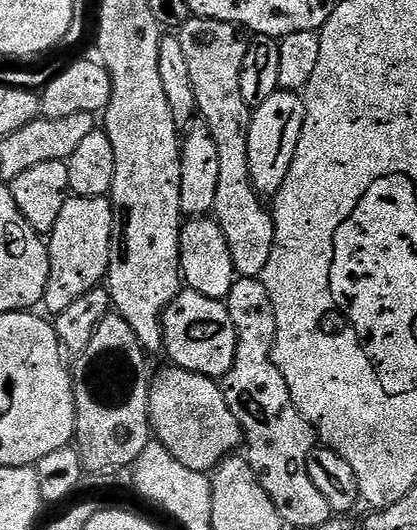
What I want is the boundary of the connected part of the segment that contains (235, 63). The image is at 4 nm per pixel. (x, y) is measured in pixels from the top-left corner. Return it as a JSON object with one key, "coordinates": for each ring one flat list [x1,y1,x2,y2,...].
{"coordinates":[[193,17,186,21,186,25,178,28,178,34,190,68,199,118,210,129,214,145,218,145,218,197,214,212,216,224,222,233,226,233,226,245,230,245,230,261,234,261,237,276,241,279,260,279,274,249,274,221,271,210,254,189,250,177,248,126,252,116,246,101,242,101,240,84,249,32,234,23]]}

